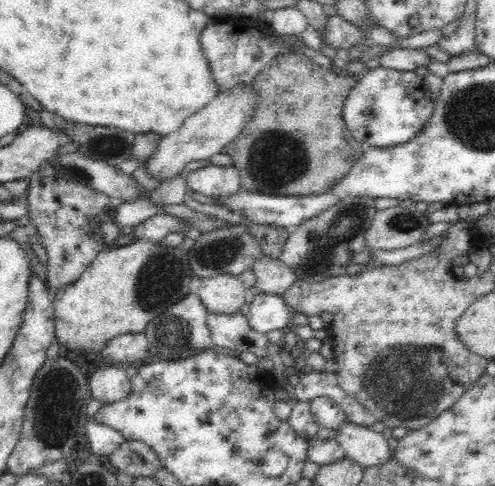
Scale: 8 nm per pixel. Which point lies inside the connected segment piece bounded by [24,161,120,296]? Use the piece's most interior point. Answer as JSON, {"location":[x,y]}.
{"location":[74,222]}

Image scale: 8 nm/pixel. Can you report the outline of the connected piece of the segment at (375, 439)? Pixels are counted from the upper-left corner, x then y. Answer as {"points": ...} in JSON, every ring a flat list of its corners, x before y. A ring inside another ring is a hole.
{"points":[[346,424,337,430,335,439,344,449,345,456,363,469,391,461,394,456,384,436,370,427]]}

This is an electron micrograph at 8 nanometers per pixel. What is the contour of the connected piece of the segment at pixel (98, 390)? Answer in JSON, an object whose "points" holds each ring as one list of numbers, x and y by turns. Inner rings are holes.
{"points":[[104,365,92,369,90,374,89,397,105,404,119,402,130,395,132,390,131,379,123,366]]}

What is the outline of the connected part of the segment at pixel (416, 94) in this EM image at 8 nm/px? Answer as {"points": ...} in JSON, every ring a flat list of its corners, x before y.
{"points":[[378,66,362,72,360,80,355,82,352,90,349,90,342,106,342,119,344,119,344,125,350,131,350,135,366,148,392,148,406,144,411,138,414,138,431,119,434,109,435,101,432,99,432,92,425,85,422,76,414,71,401,71]]}

